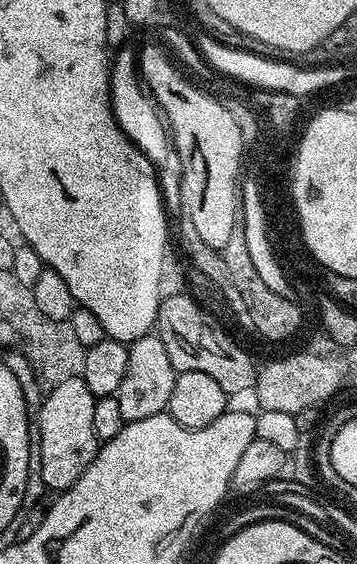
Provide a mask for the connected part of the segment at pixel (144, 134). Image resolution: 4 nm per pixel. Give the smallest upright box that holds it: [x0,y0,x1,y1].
[109,49,171,168]

